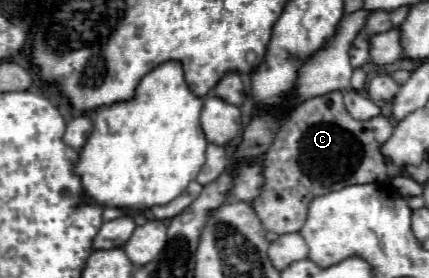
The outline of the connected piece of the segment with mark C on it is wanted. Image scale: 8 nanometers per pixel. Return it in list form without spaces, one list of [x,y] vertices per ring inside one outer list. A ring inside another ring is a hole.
[[[340,92],[310,98],[294,108],[262,160],[264,184],[252,200],[262,226],[276,234],[298,232],[306,222],[312,198],[350,184],[384,182],[388,172],[380,146],[392,136],[394,126],[396,122],[388,116],[374,116],[370,120],[352,118],[344,108]]]

